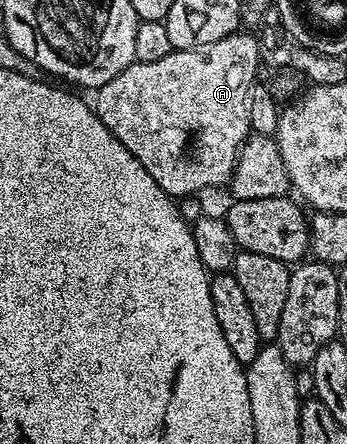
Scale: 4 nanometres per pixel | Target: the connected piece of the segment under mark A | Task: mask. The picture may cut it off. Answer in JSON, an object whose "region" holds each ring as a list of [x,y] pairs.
{"region":[[[242,34],[229,35],[220,41],[210,43],[206,47],[200,47],[193,51],[173,50],[168,53],[168,57],[160,57],[160,61],[148,61],[147,63],[135,61],[129,63],[123,71],[116,73],[116,77],[112,77],[112,81],[108,81],[102,87],[97,88],[95,95],[98,96],[92,99],[93,109],[100,117],[100,121],[104,121],[106,128],[122,142],[124,149],[128,149],[128,153],[132,153],[132,157],[136,157],[136,161],[140,161],[140,165],[144,165],[144,169],[148,169],[152,181],[156,181],[156,185],[160,185],[160,189],[164,189],[164,193],[168,193],[171,197],[198,195],[202,193],[205,187],[225,188],[230,182],[234,168],[238,165],[238,150],[245,145],[246,140],[252,134],[250,122],[248,121],[248,97],[250,96],[251,87],[259,78],[260,43],[255,36],[253,39],[250,35]]]}

